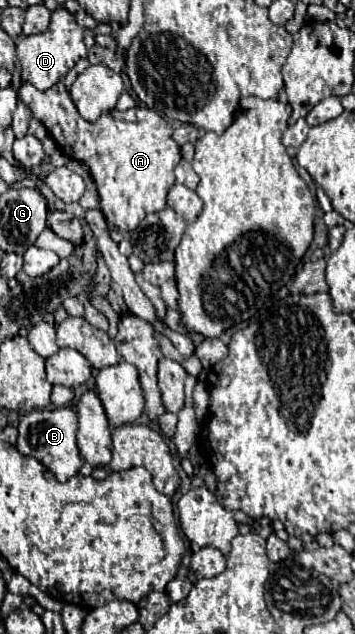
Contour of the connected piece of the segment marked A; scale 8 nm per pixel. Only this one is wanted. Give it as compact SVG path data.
M28 82L18 88L18 98L32 108L46 130L56 138L60 150L86 164L96 182L102 214L106 222L122 232L132 232L150 212L160 212L166 206L166 192L174 184L174 166L182 160L178 144L172 140L172 124L146 106L120 112L110 110L98 122L86 122L64 84L58 82L48 90L38 90Z

